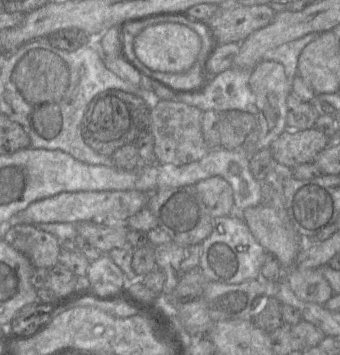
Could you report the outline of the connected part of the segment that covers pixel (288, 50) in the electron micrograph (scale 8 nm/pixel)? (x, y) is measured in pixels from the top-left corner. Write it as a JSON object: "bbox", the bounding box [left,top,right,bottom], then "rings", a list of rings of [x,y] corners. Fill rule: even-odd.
{"bbox":[263,32,320,92],"rings":[[[317,32],[309,33],[297,40],[293,40],[290,42],[287,42],[279,47],[276,47],[272,51],[266,53],[263,57],[263,60],[273,60],[281,63],[284,66],[285,74],[288,79],[288,83],[291,86],[291,92],[292,92],[292,82],[296,75],[298,75],[298,59],[303,51],[303,49],[312,41],[318,38],[320,34]]]}

